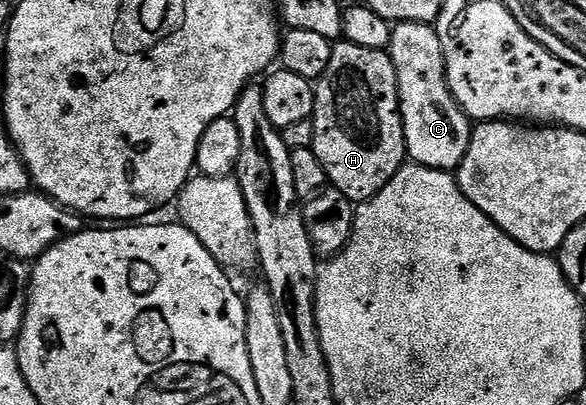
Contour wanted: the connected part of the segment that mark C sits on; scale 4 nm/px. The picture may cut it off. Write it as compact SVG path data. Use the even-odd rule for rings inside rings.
M427 22L395 23L390 53L400 93L400 115L404 121L407 157L418 166L455 171L466 156L474 126L448 87L444 53L435 25Z

